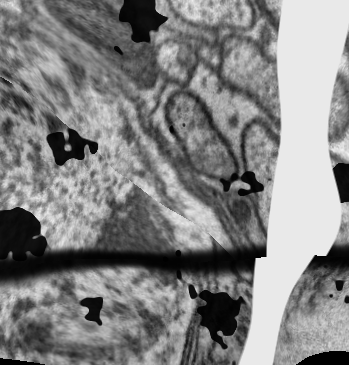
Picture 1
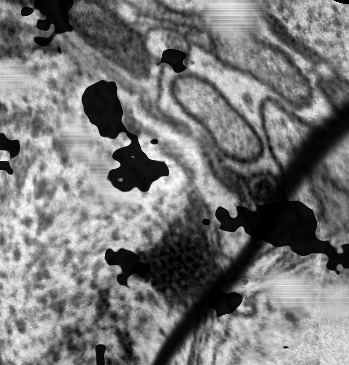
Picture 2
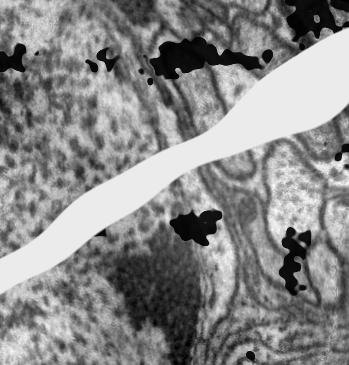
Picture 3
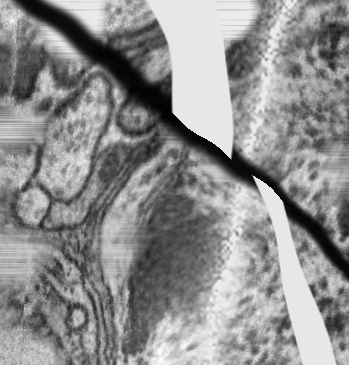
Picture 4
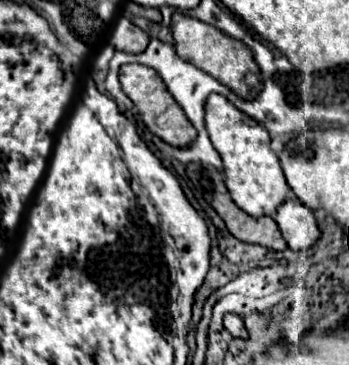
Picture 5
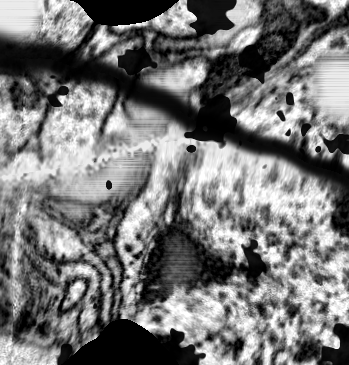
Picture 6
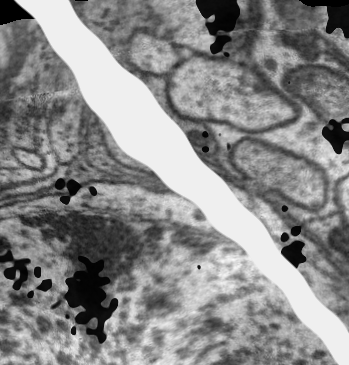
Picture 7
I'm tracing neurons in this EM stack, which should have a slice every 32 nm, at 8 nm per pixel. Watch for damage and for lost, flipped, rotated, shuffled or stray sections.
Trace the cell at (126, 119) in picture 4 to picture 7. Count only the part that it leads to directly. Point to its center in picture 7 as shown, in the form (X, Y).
(293, 177)

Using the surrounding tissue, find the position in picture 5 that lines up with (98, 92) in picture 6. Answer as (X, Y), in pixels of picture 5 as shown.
(226, 131)

